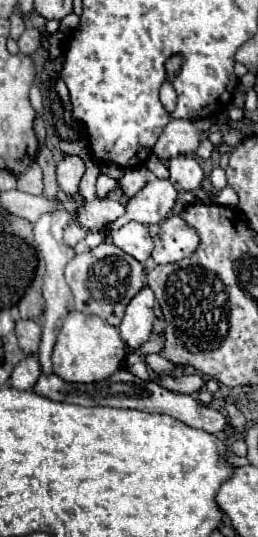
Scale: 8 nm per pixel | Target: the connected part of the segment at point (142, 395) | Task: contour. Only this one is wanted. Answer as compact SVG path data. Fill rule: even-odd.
M120 369L114 375L110 375L108 379L96 381L96 383L66 383L54 373L52 375L40 375L34 391L48 397L48 399L64 401L64 403L76 403L76 405L108 405L108 407L140 409L140 411L148 411L148 413L166 413L174 419L182 419L190 427L204 429L208 433L220 433L228 427L226 415L222 415L218 409L200 403L192 395L172 393L172 391L160 387L156 381L142 381L140 377L132 375L126 369Z

